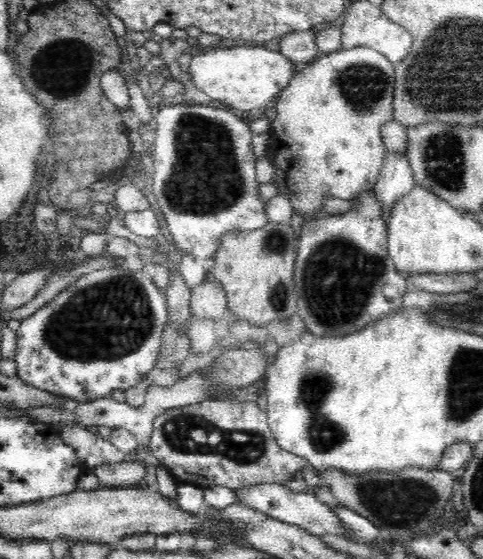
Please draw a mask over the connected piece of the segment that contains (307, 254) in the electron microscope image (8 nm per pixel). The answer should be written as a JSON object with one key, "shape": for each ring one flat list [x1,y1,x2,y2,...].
{"shape":[[386,152,386,162,378,176,373,190,360,192,354,200,356,206,350,208,350,213,334,215,332,220,320,222,320,230,314,232,314,220,309,220,303,226,297,258,295,262,294,278,297,295,297,313,305,323,305,328,314,336,346,336,352,332,362,330,374,320,388,316,391,311,401,308,406,292,408,280,402,277,395,267,389,254,387,244,387,224,392,215,392,208,398,198,410,192,415,186,413,170,409,159,403,152]]}

